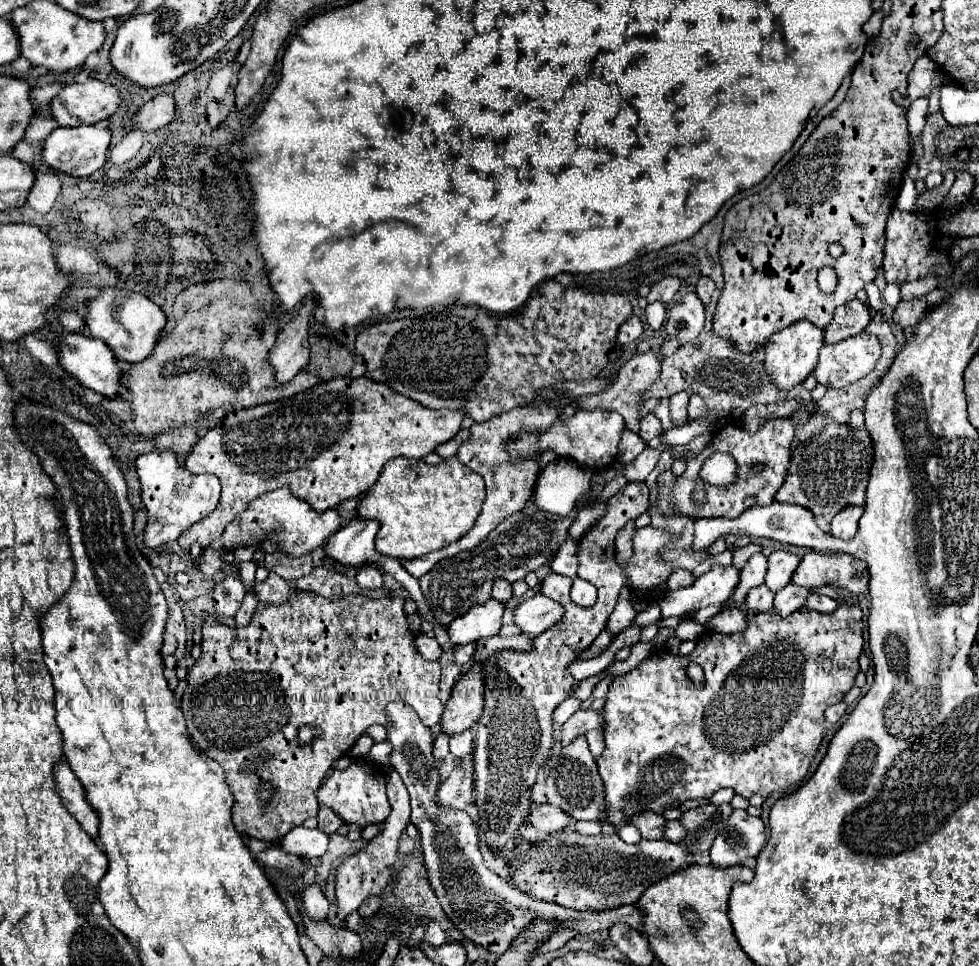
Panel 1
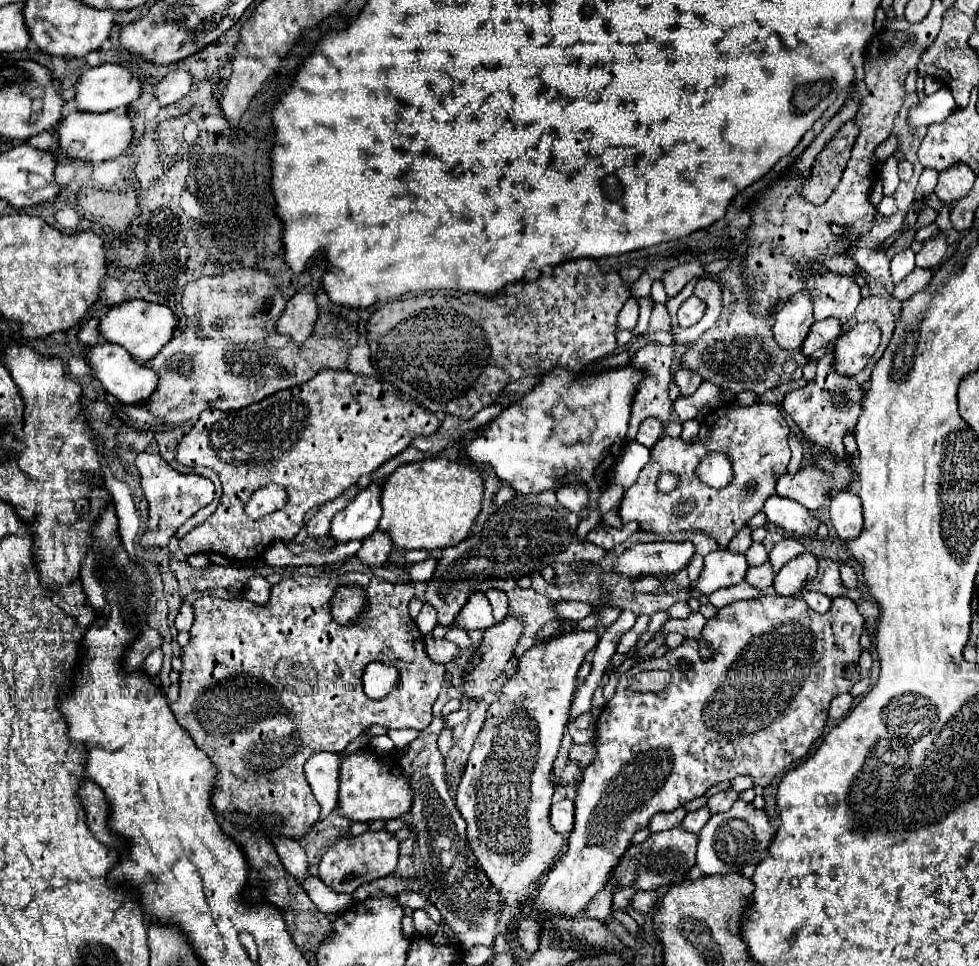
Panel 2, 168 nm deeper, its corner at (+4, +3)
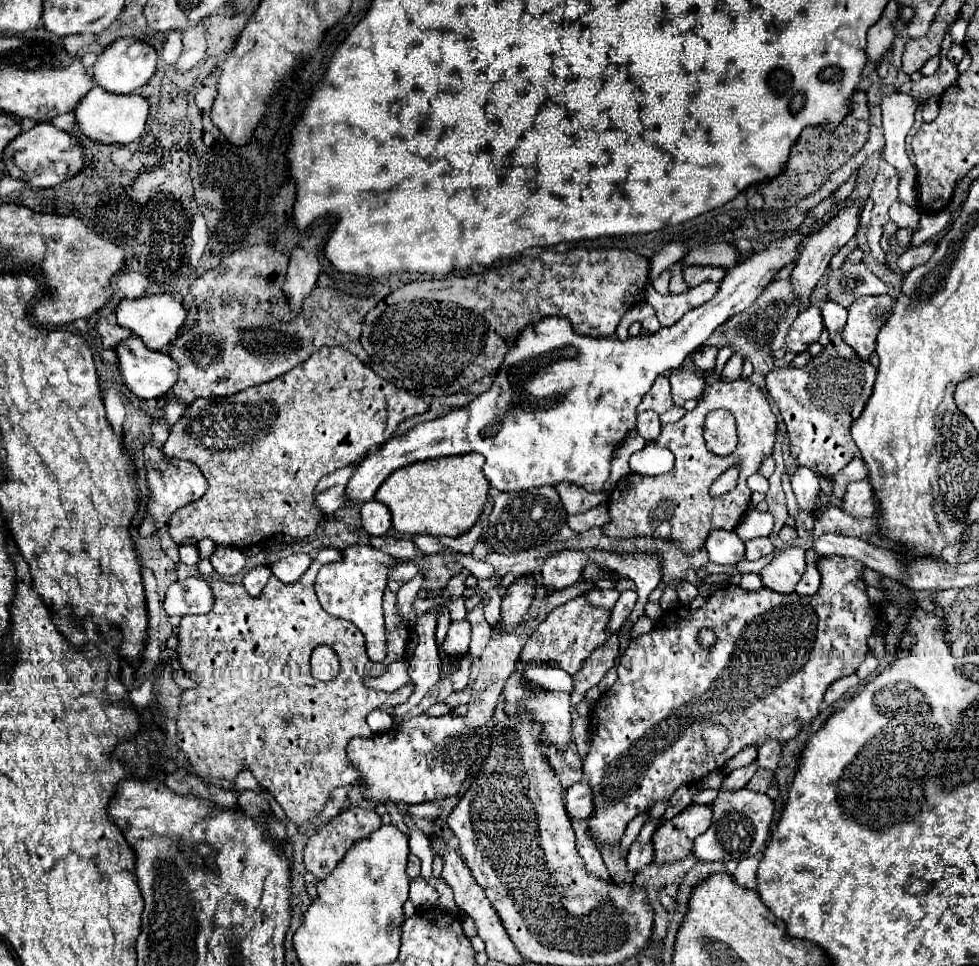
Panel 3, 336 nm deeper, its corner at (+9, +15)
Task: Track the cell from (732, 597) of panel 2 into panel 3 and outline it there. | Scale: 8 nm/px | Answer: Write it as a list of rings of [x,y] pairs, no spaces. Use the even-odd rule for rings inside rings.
[[[744,573],[740,583],[738,583],[744,591],[758,591],[762,587],[762,581],[758,577],[758,573]]]

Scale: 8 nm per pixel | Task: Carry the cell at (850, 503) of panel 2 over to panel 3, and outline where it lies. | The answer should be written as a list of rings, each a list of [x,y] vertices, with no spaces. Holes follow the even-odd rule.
[[[858,481],[850,483],[846,493],[844,493],[844,507],[842,511],[854,515],[854,517],[872,517],[876,511],[876,497],[872,493],[872,483],[870,481]]]

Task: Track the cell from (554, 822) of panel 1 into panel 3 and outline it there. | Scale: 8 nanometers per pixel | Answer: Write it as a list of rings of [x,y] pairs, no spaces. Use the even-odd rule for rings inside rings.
[[[576,783],[568,789],[564,803],[572,817],[588,819],[592,815],[592,789],[588,789],[588,783]]]

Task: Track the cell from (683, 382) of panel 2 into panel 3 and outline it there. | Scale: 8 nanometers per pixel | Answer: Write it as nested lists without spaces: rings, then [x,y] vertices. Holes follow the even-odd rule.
[[[706,345],[706,347],[702,347],[702,349],[698,349],[696,353],[694,353],[694,365],[696,365],[696,369],[700,369],[700,371],[712,371],[714,369],[714,365],[716,365],[716,355],[718,355],[718,347],[716,345]]]

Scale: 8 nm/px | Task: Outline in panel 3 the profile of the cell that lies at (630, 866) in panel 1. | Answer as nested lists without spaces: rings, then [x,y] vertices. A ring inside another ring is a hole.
[[[692,803],[678,817],[664,821],[654,833],[654,861],[658,865],[684,859],[692,843],[712,823],[712,805]]]

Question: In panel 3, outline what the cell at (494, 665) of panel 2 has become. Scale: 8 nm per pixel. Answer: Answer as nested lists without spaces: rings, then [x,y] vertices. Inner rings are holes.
[[[526,575],[526,577],[518,577],[508,589],[506,595],[502,599],[502,619],[500,619],[500,629],[514,629],[516,623],[520,623],[520,617],[526,613],[526,609],[530,607],[532,599],[534,599],[534,591],[536,591],[536,577],[534,575]]]

